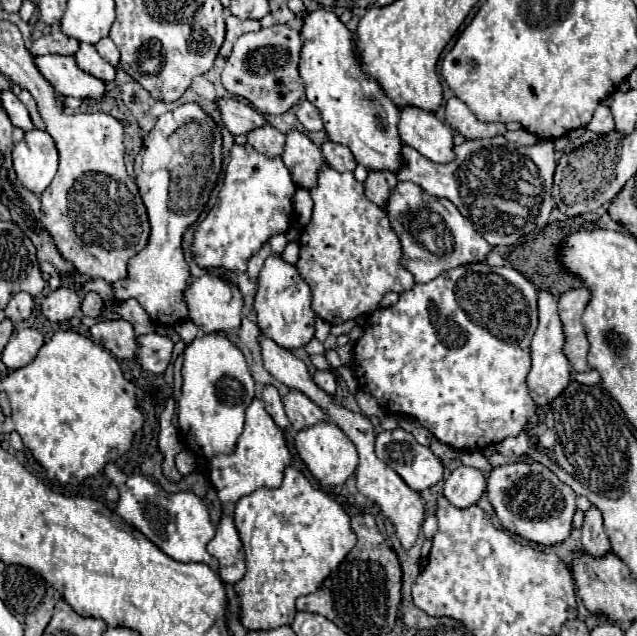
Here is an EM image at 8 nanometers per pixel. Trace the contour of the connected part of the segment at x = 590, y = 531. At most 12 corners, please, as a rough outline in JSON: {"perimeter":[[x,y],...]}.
{"perimeter":[[598,508],[584,516],[582,548],[586,554],[610,554],[610,540]]}

